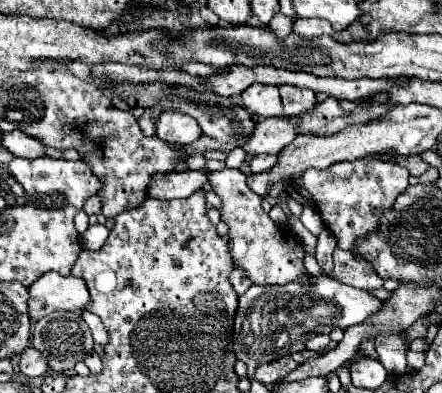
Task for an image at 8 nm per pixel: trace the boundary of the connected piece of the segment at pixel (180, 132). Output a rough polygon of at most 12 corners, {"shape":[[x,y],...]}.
{"shape":[[164,112],[156,136],[168,144],[186,146],[200,138],[194,118]]}

